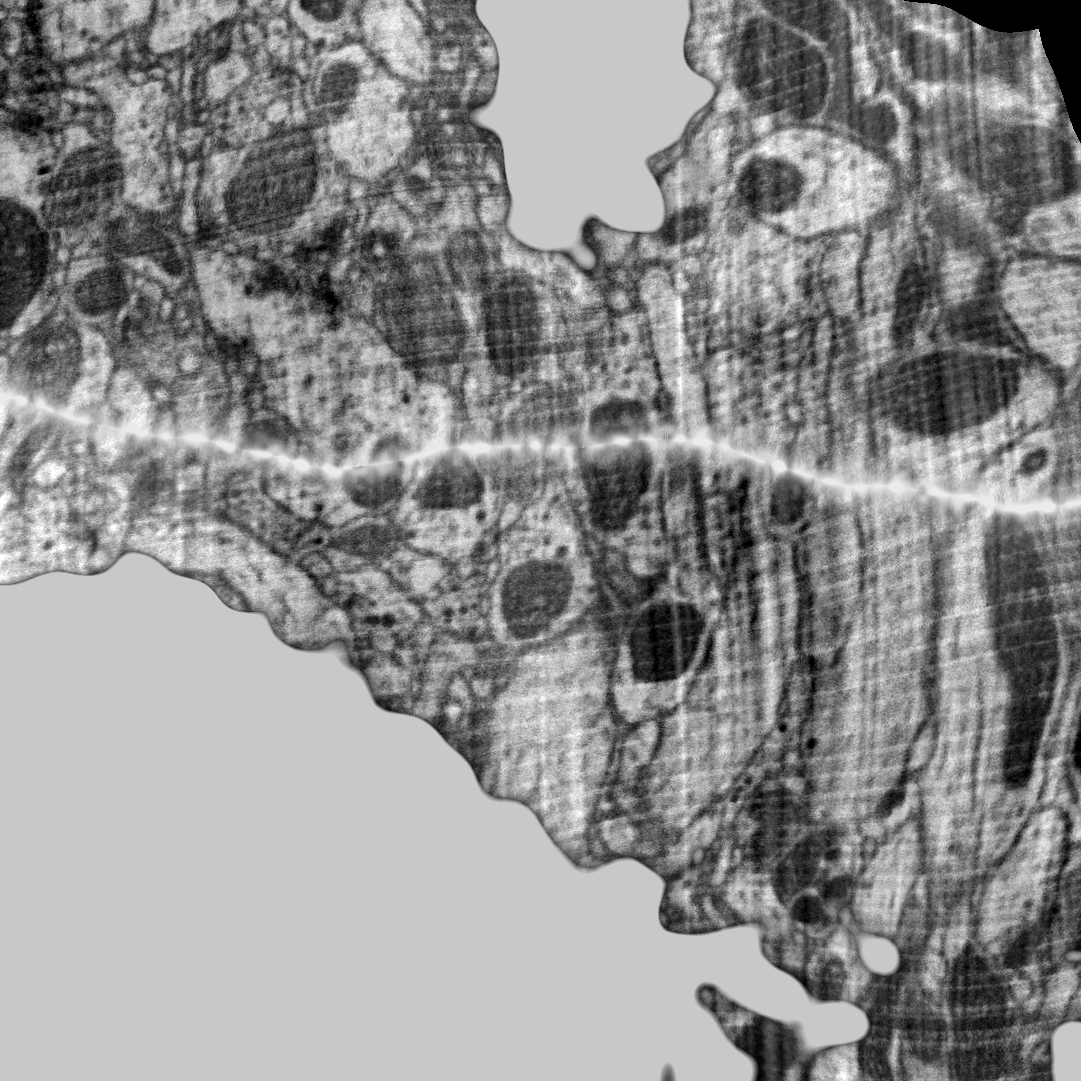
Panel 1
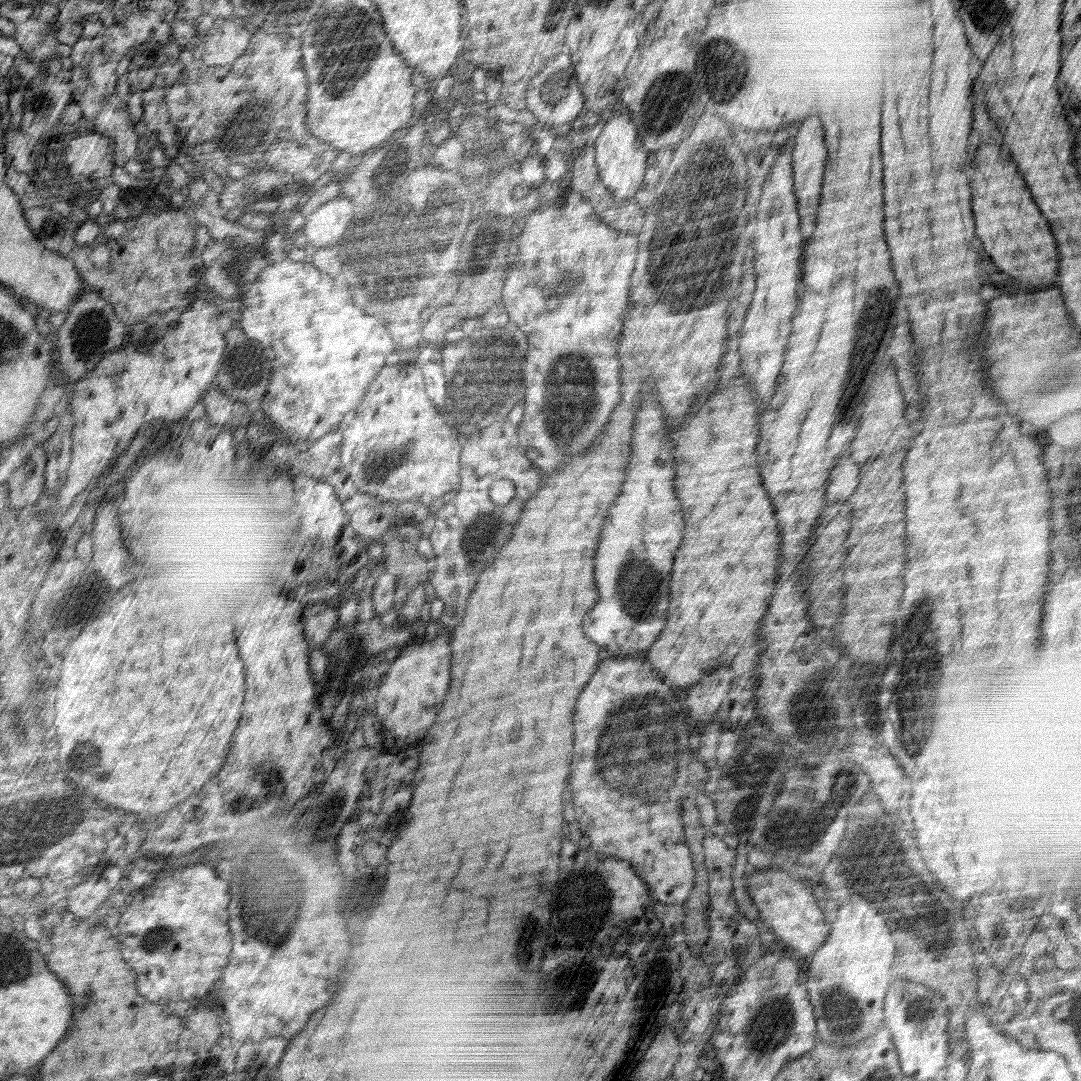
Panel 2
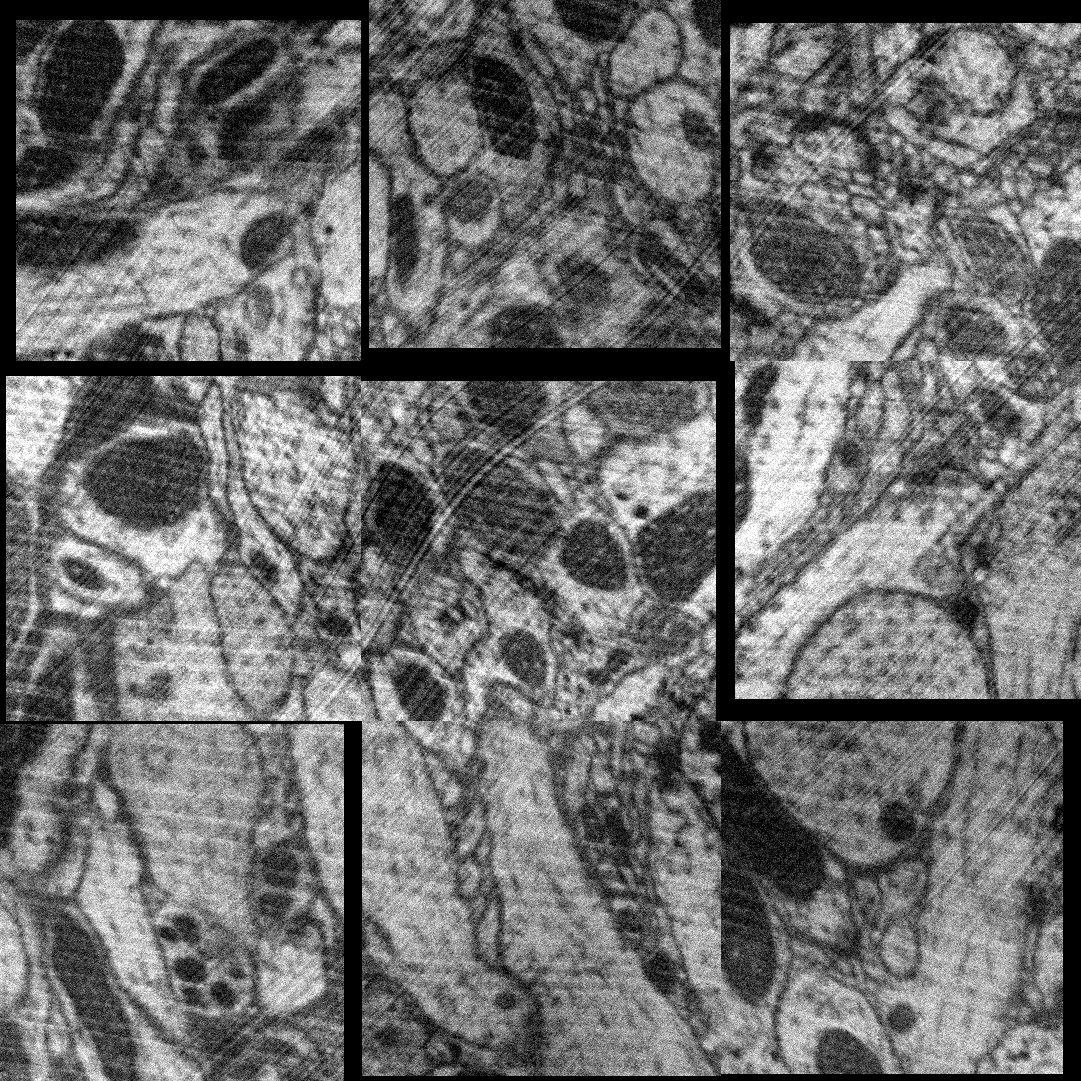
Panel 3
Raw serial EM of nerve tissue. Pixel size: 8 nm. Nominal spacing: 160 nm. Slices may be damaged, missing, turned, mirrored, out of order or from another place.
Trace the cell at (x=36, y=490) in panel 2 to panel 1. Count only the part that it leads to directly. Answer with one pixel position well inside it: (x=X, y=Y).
(x=47, y=476)

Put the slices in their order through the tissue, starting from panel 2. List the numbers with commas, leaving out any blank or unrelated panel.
2, 1, 3

